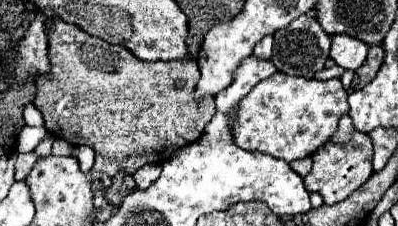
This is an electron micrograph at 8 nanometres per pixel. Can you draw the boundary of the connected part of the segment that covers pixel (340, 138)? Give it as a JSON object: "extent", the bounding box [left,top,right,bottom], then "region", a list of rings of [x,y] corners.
{"extent":[332,115,354,143],"region":[[[344,115],[344,117],[340,117],[340,125],[338,125],[338,131],[334,133],[332,141],[334,143],[346,143],[352,137],[352,131],[354,131],[352,119],[350,119],[350,115]]]}

